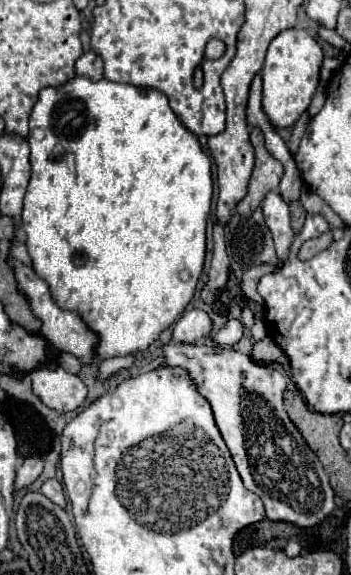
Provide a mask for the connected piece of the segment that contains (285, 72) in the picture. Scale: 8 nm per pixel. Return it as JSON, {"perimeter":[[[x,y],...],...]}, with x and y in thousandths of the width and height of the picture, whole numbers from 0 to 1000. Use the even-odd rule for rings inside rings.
{"perimeter":[[[815,50],[775,68],[746,117],[746,190],[758,190],[758,203],[781,210],[786,224],[832,221],[877,190],[906,151],[917,103],[923,96],[912,78],[860,50]]]}

